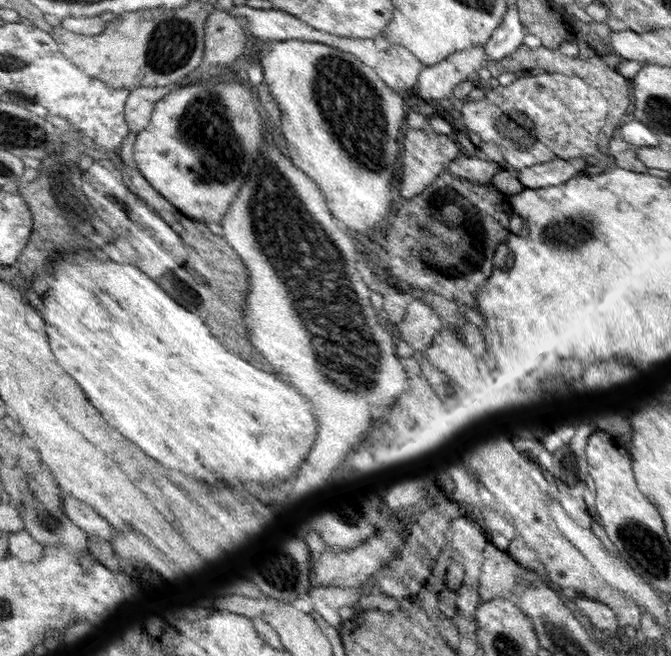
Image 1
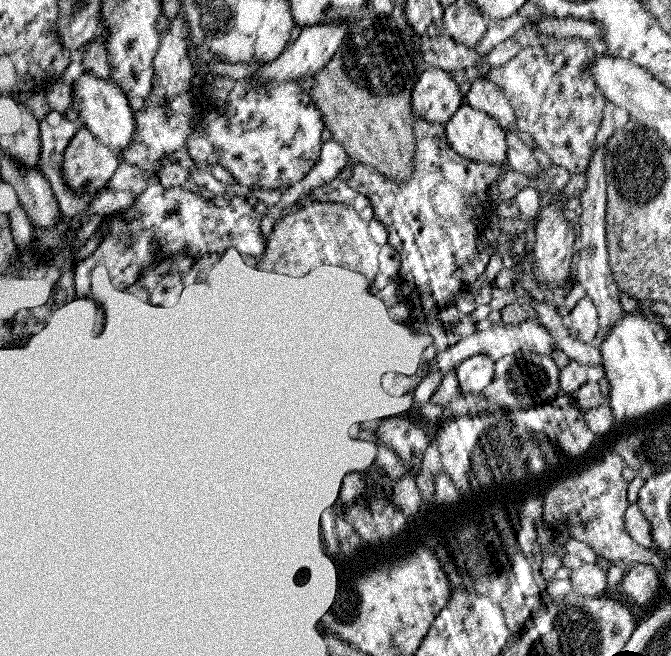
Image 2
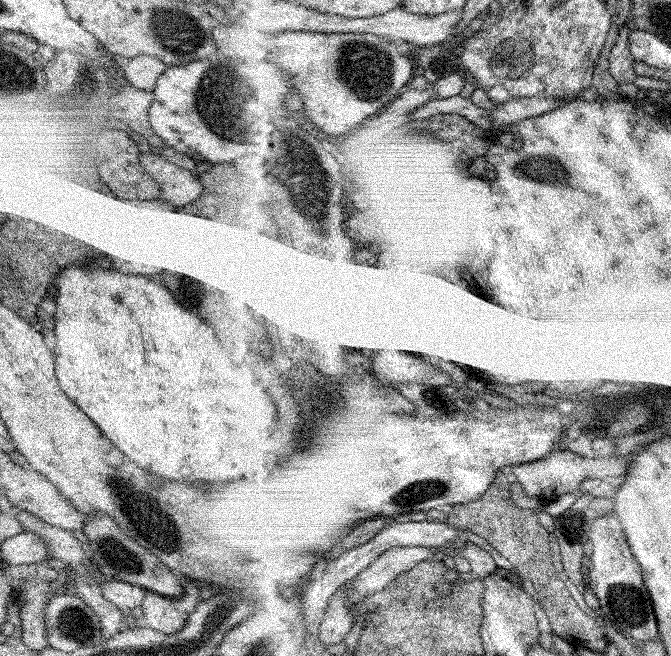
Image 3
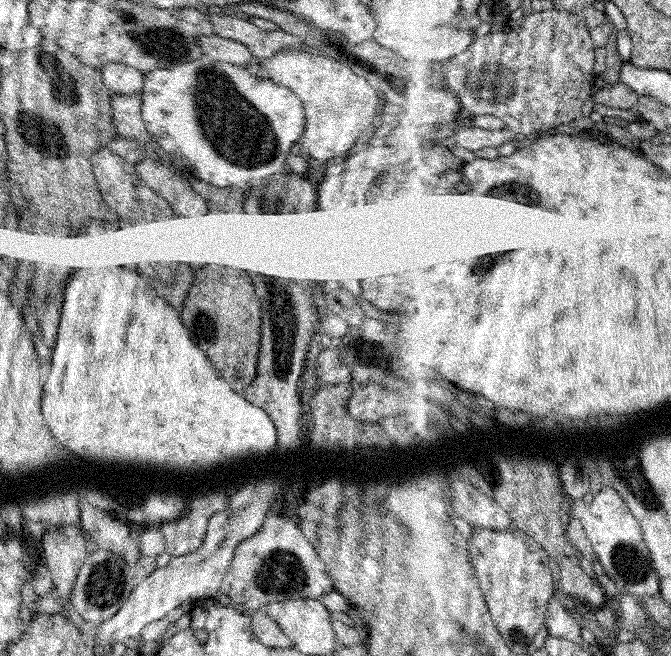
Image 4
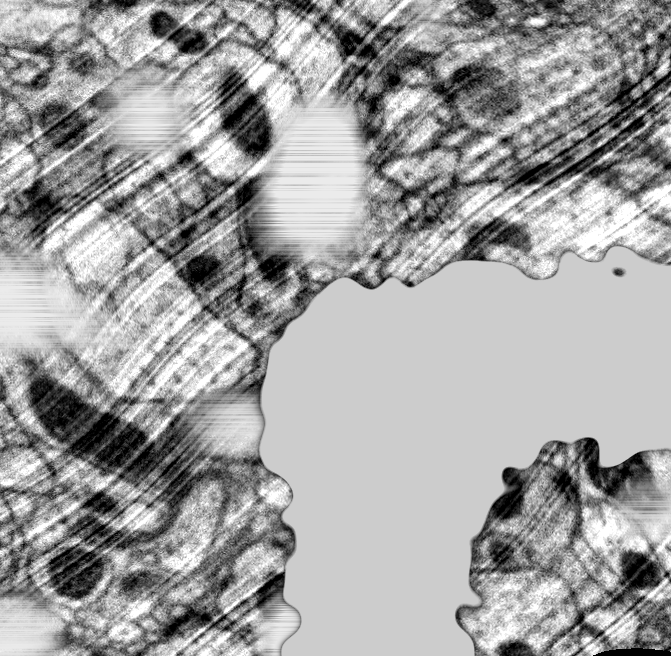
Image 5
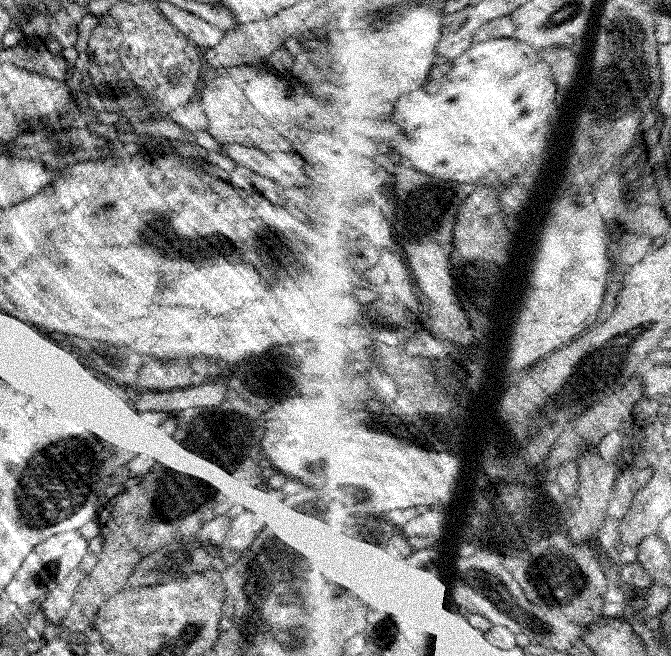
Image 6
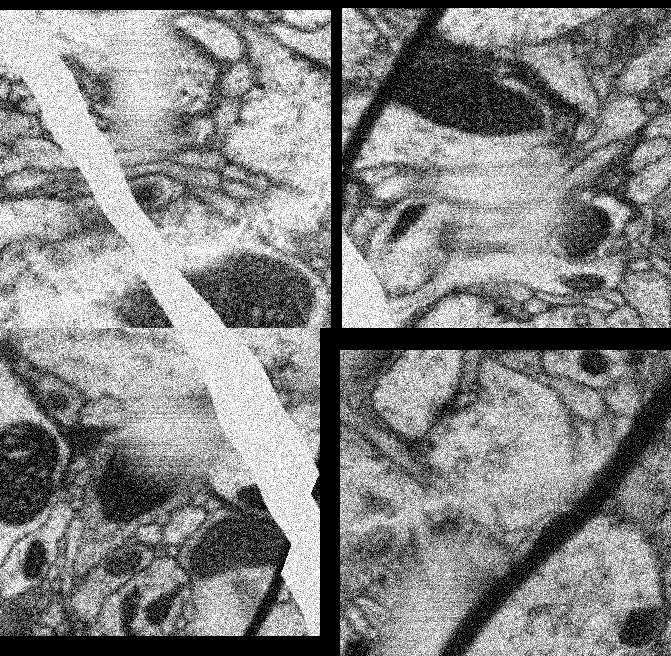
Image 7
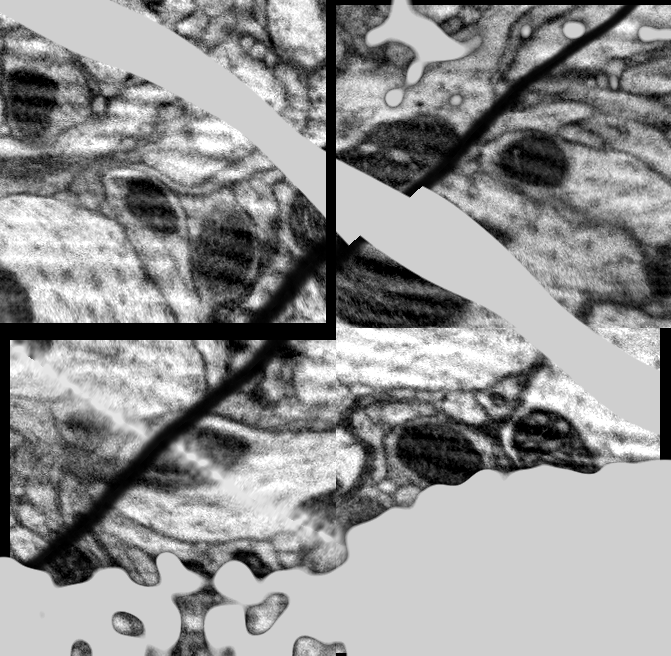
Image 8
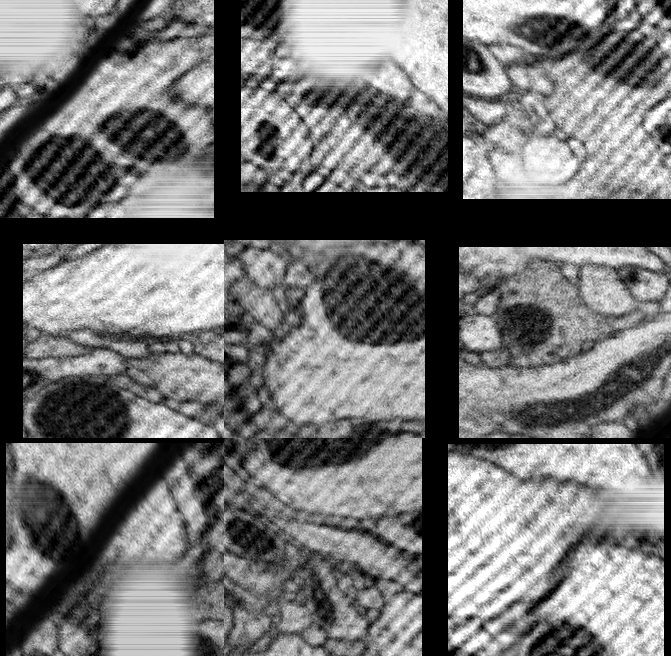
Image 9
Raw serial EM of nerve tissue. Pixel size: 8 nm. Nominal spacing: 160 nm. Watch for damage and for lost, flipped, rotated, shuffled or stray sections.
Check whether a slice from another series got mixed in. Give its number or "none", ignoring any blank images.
2

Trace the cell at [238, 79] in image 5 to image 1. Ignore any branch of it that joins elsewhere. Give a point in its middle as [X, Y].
[196, 147]

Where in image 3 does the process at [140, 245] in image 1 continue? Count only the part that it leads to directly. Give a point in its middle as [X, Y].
[181, 186]

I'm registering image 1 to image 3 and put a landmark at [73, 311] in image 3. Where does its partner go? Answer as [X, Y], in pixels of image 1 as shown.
[60, 275]

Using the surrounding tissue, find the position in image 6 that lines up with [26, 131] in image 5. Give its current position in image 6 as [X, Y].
[657, 112]

